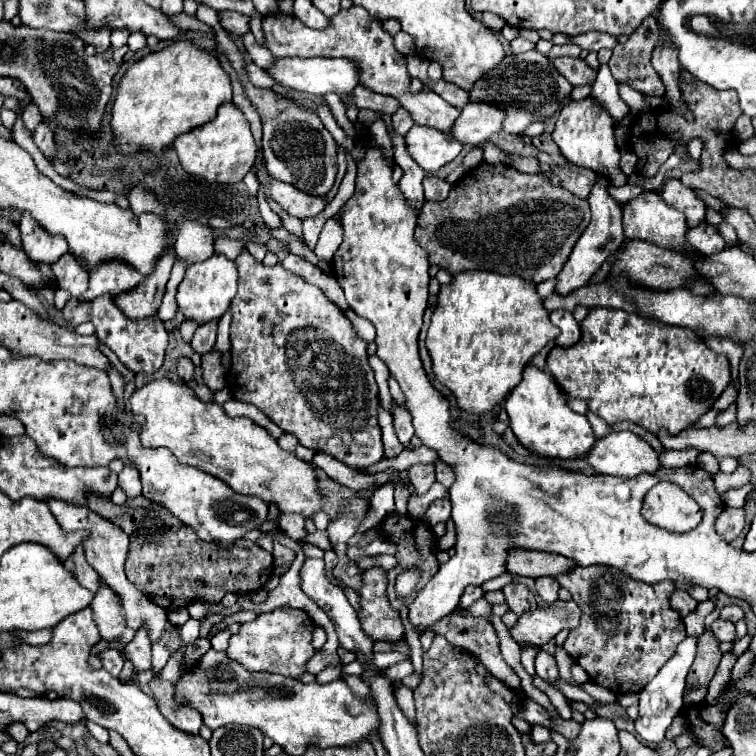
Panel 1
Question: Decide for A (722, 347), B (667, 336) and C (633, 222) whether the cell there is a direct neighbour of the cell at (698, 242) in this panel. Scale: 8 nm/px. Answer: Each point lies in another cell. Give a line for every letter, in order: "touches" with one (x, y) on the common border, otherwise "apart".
A: apart
B: apart
C: touches (684, 239)

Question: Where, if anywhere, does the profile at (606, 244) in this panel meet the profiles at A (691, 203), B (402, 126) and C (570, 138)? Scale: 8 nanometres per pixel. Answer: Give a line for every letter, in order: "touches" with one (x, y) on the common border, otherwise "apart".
A: apart
B: apart
C: touches (605, 176)

